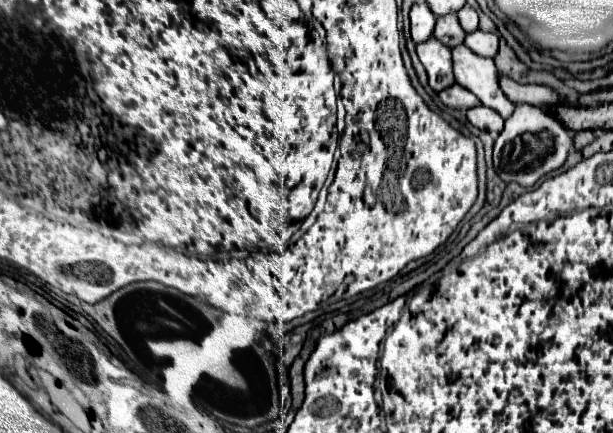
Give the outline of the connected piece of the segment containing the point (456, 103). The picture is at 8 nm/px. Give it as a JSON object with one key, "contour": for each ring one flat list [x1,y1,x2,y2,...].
{"contour":[[454,83,452,87,448,87,448,89,440,91,440,93,438,93,438,97,440,97,440,101,442,101,446,107,462,109,462,111,466,111,466,109,470,109,470,107,478,107,478,105,480,105,478,97,476,97,474,93,470,93,468,89,464,89,462,85,458,85,458,83]]}

